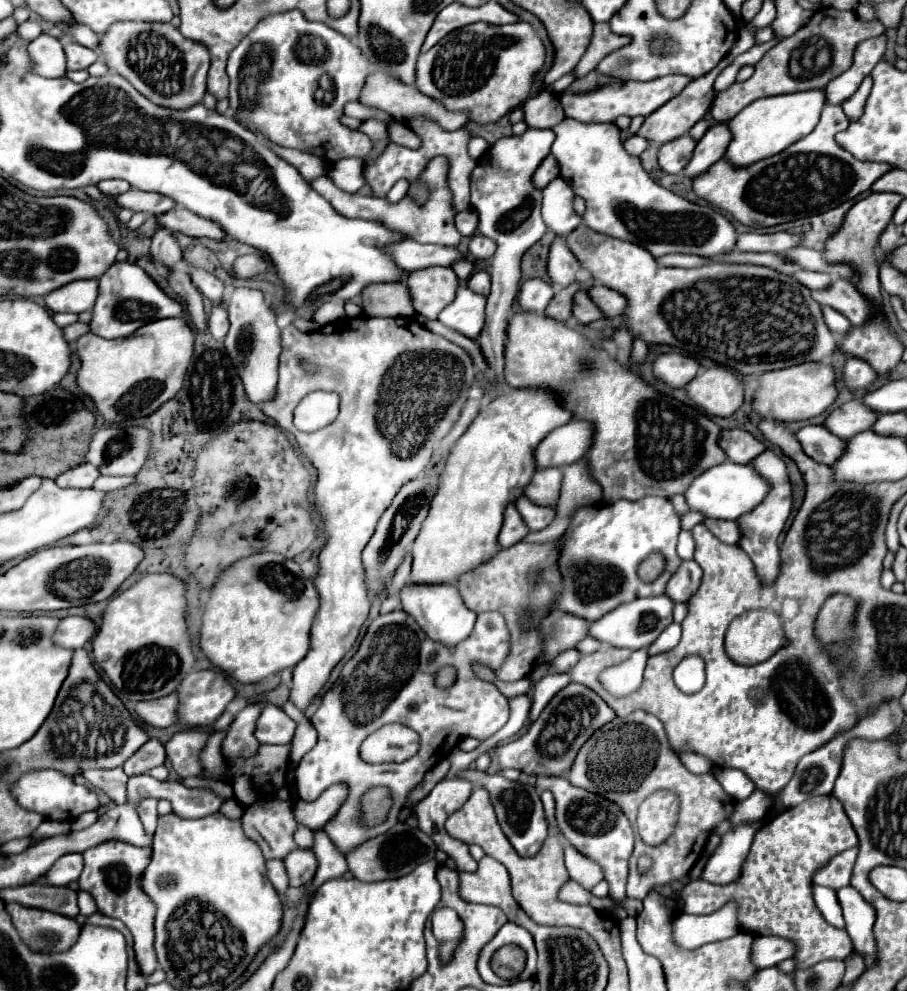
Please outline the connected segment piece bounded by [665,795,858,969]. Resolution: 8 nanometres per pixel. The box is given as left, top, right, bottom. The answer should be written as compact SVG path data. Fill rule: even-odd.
M834 795L810 797L802 805L786 809L770 819L754 835L750 855L742 865L742 877L728 885L715 885L702 879L691 881L678 899L667 898L665 903L674 911L708 915L718 911L726 901L736 901L740 907L738 921L744 931L758 935L780 935L796 943L798 949L794 959L798 961L798 969L826 959L844 961L854 953L852 941L848 939L846 931L826 923L814 905L812 873L820 867L820 863L828 863L832 855L838 855L856 845L858 835L846 817L842 803Z

